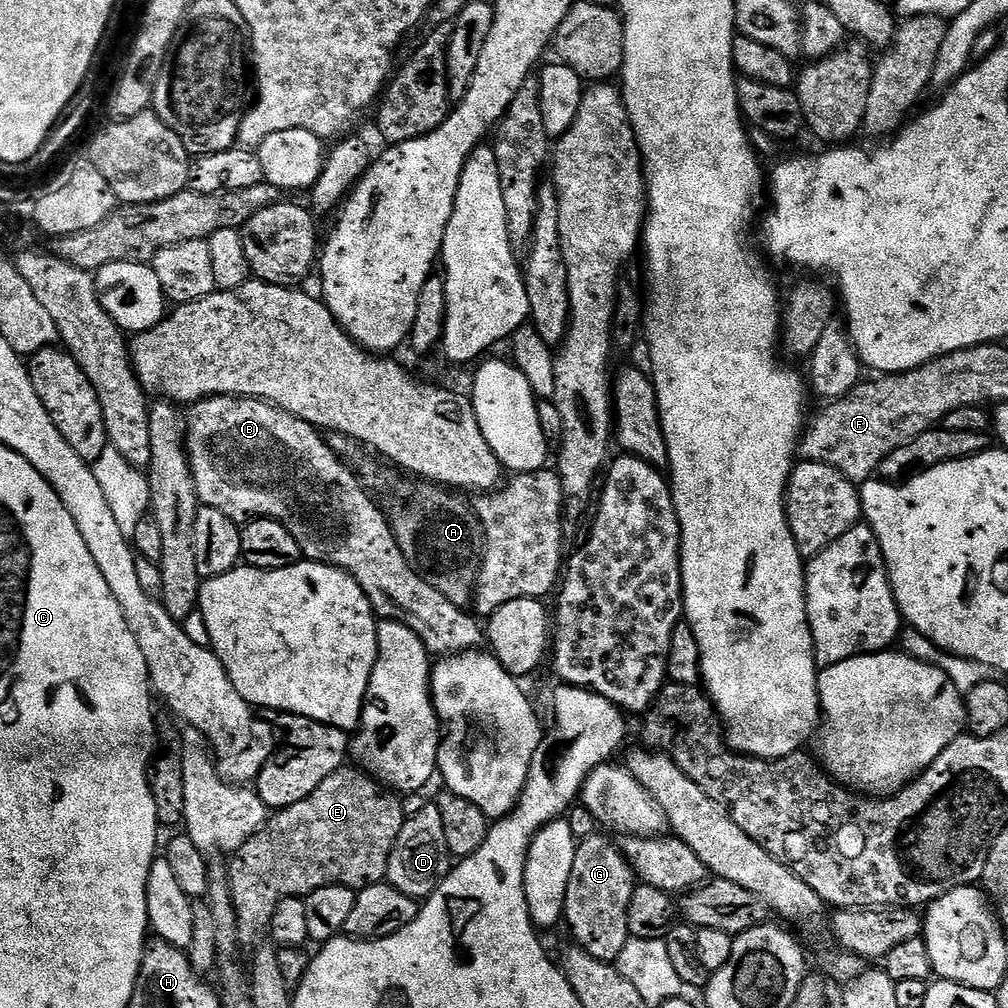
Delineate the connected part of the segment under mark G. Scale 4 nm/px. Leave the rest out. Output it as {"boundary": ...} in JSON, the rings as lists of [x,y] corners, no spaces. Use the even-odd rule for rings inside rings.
{"boundary":[[[593,834],[579,841],[574,854],[574,866],[570,869],[570,882],[566,882],[566,898],[564,899],[564,920],[572,931],[577,945],[590,953],[596,960],[605,962],[619,961],[622,950],[628,941],[628,907],[630,894],[634,887],[634,873],[628,865],[623,851],[612,840],[601,834]]]}

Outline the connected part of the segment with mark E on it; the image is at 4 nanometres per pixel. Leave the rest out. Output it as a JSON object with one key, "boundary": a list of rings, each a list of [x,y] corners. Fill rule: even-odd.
{"boundary":[[[355,767],[339,768],[326,778],[302,802],[273,811],[265,819],[264,827],[258,829],[227,861],[228,885],[232,905],[236,907],[239,927],[260,928],[269,923],[278,906],[286,898],[309,896],[322,886],[341,884],[357,890],[379,884],[388,875],[390,850],[402,830],[406,817],[399,799],[379,780],[372,779],[367,772]]]}

